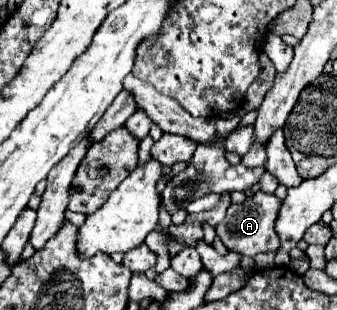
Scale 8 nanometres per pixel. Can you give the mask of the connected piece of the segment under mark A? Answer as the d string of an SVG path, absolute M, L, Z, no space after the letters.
M256 191L244 203L228 207L224 221L220 225L216 225L216 233L230 251L238 251L242 255L254 257L254 255L264 253L264 251L276 251L280 247L280 239L276 237L274 223L276 223L276 217L280 213L280 205L282 205L282 201L276 195Z

